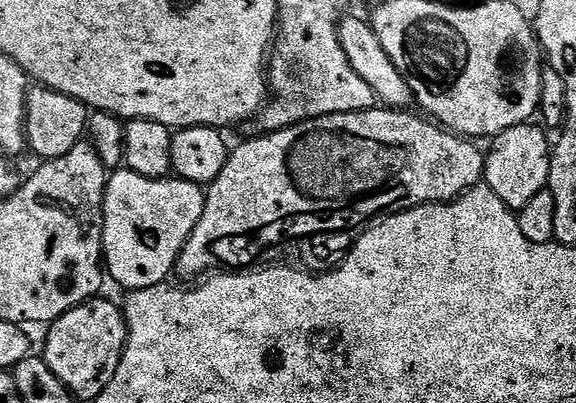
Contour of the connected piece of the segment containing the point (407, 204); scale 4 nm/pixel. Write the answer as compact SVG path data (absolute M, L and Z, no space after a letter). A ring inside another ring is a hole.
M376 106L370 108L368 112L346 112L345 114L329 114L328 116L322 116L321 118L317 118L316 120L306 120L305 122L301 122L300 124L294 124L293 126L289 126L288 128L282 128L279 132L268 132L266 134L259 134L259 137L256 140L247 140L243 145L240 146L239 149L232 151L230 155L227 157L227 161L225 162L225 170L221 170L221 174L217 174L217 178L214 182L209 185L206 189L207 201L205 202L205 210L201 214L201 222L197 222L197 226L193 230L193 234L187 241L185 242L185 246L183 247L182 254L179 255L179 262L177 265L178 275L183 276L199 276L195 278L203 278L208 274L218 273L220 270L255 270L260 266L271 266L276 262L283 262L286 256L296 256L298 263L302 265L306 271L312 274L322 274L324 272L330 272L339 267L340 264L343 263L343 257L347 255L348 252L351 251L351 247L357 243L361 237L367 233L368 227L380 220L383 219L384 216L392 216L393 214L397 214L398 212L407 212L410 208L416 208L417 206L421 206L422 204L438 204L440 202L446 202L448 200L455 199L456 196L461 196L463 193L468 192L469 189L476 187L483 180L483 166L485 163L484 153L481 151L478 152L477 149L474 148L472 141L467 138L460 138L456 133L440 126L438 123L432 122L430 119L424 118L422 115L414 116L414 111L411 110L396 110L393 108L389 108L386 106Z

